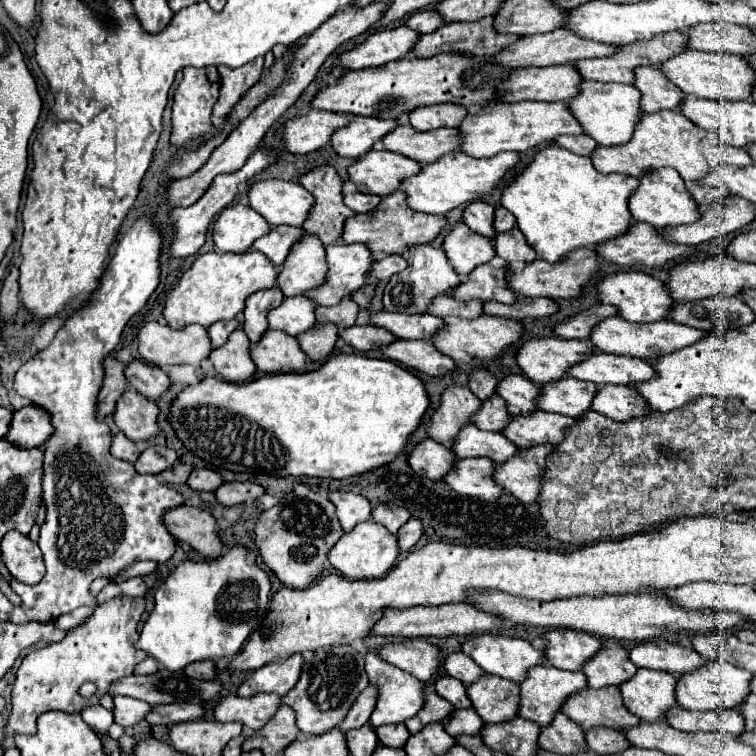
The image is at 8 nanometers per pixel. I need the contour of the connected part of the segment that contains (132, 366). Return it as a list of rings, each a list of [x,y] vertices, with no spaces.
[[[134,360],[126,366],[126,380],[142,396],[146,396],[150,400],[160,400],[162,394],[168,392],[172,386],[172,380],[168,378],[168,374],[164,370],[160,370],[156,366],[148,366],[138,360]]]

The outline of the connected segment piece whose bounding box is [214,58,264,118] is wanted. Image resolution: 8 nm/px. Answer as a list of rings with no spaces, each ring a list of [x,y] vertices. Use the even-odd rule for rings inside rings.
[[[256,58],[254,62],[248,62],[240,68],[230,66],[218,66],[220,72],[220,98],[214,104],[214,116],[226,118],[234,106],[242,100],[242,96],[260,80],[262,76],[262,64],[264,58]]]

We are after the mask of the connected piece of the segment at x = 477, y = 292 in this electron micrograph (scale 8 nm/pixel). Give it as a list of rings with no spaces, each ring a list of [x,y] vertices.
[[[490,264],[478,266],[458,290],[454,290],[454,298],[458,300],[496,300],[504,304],[514,304],[518,294],[508,286],[508,270],[506,268],[492,268]]]

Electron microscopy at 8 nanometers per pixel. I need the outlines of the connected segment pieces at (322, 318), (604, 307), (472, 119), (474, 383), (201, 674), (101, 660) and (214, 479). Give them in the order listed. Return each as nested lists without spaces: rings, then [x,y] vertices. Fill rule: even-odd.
[[[344,298],[338,306],[330,306],[330,308],[328,306],[320,306],[316,318],[318,318],[320,324],[332,322],[338,328],[350,328],[350,326],[356,324],[358,310],[360,308],[356,306],[356,302],[352,298]]]
[[[600,304],[600,306],[594,306],[590,310],[584,310],[580,314],[576,314],[568,322],[558,324],[554,328],[554,332],[556,332],[556,336],[566,338],[566,340],[572,340],[572,338],[590,338],[592,330],[602,320],[606,320],[610,316],[616,316],[616,314],[618,314],[618,308],[614,308],[610,304]]]
[[[496,102],[478,114],[468,114],[460,126],[462,152],[474,158],[494,156],[506,150],[526,152],[544,142],[554,142],[562,134],[582,134],[582,126],[572,116],[566,102]]]
[[[478,368],[470,374],[470,390],[480,398],[480,400],[488,400],[490,396],[496,394],[496,384],[498,380],[484,368]]]
[[[194,662],[194,666],[188,666],[184,672],[196,680],[214,680],[216,678],[214,662]]]
[[[114,598],[100,604],[94,614],[82,626],[70,630],[64,640],[30,652],[16,672],[16,682],[12,688],[12,712],[6,720],[4,736],[14,738],[16,734],[34,734],[38,716],[48,710],[68,712],[66,708],[70,708],[72,712],[82,712],[88,706],[100,704],[100,698],[108,694],[112,682],[122,676],[130,676],[134,666],[146,658],[146,654],[134,650],[134,642],[138,640],[138,622],[144,608],[144,598]],[[84,682],[98,684],[96,696],[88,698],[90,702],[78,694],[78,688]]]
[[[200,468],[194,470],[188,478],[188,486],[194,490],[206,490],[206,492],[214,492],[220,484],[222,484],[222,474],[210,468]]]

